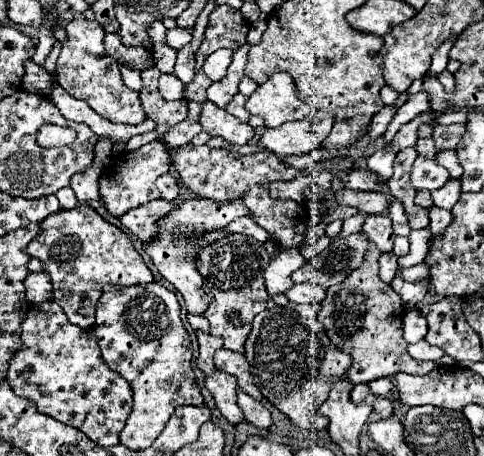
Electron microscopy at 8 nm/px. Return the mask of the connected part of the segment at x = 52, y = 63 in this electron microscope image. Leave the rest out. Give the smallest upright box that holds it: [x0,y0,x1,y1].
[44,45,60,85]

